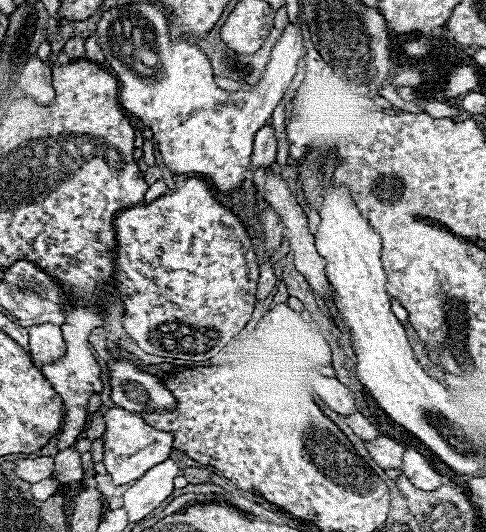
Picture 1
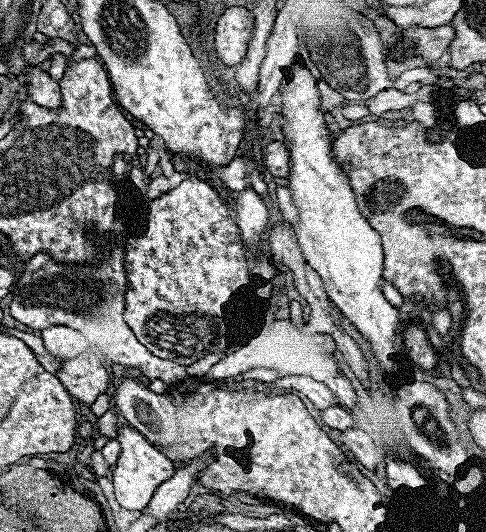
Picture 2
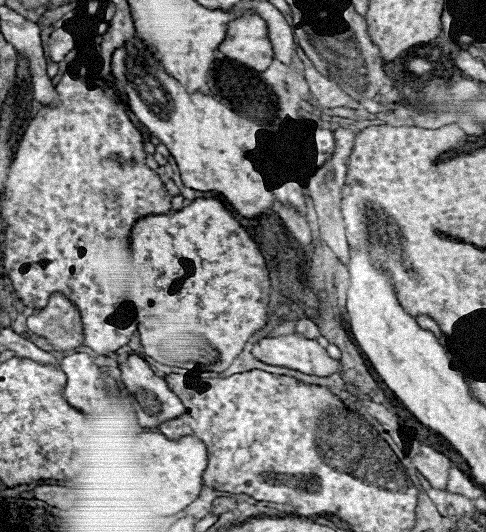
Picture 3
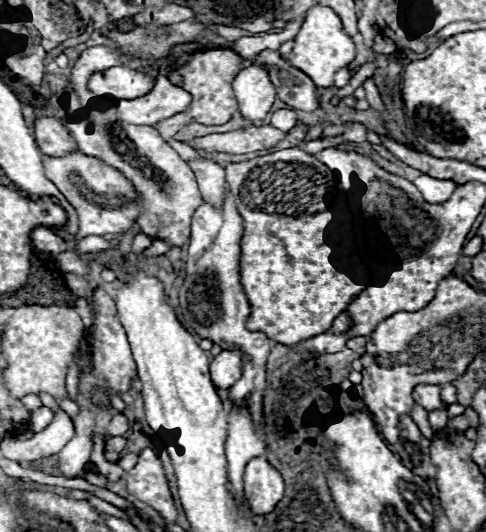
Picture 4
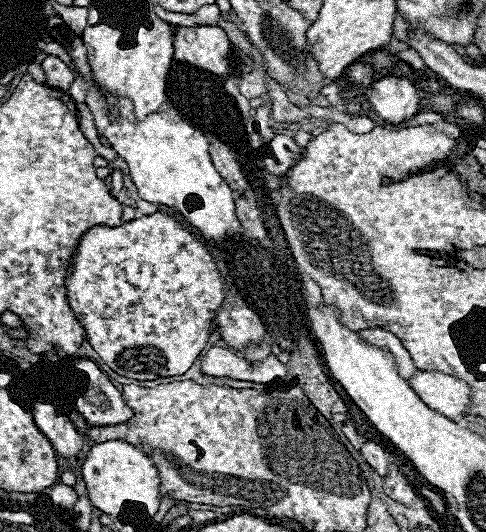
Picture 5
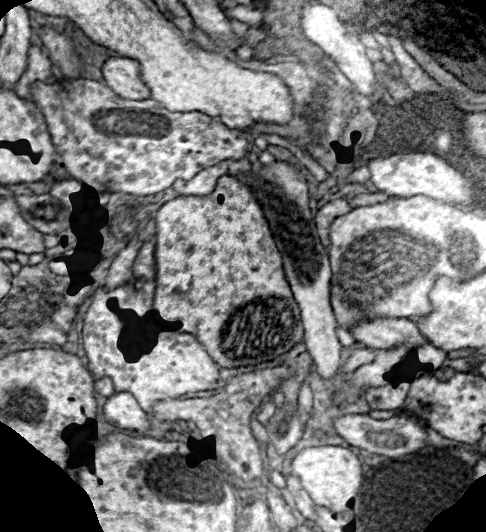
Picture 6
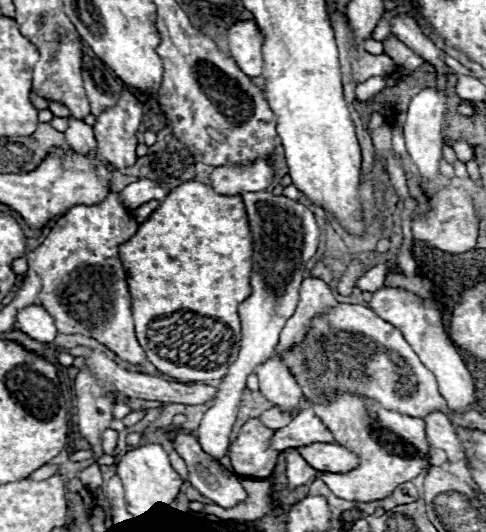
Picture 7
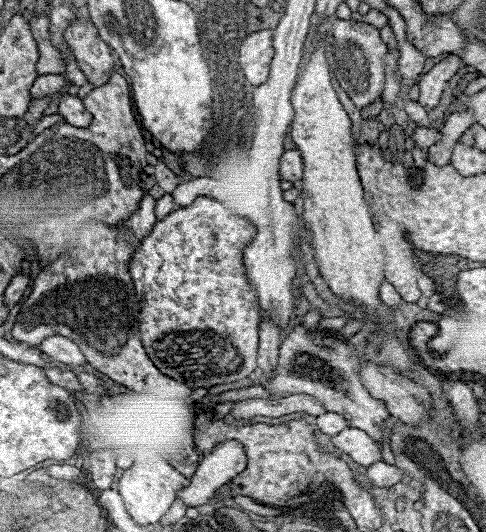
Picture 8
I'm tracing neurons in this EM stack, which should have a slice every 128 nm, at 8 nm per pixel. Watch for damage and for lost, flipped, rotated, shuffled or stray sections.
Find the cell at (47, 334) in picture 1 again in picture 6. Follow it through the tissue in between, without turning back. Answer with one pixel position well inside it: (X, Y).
(123, 410)

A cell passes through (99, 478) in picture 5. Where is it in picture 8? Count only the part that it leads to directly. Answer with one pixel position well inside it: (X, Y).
(148, 490)

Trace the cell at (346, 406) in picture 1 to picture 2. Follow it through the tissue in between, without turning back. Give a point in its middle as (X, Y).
(321, 397)

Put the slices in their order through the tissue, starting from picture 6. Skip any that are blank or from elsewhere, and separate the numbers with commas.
6, 7, 4, 8, 2, 1, 3, 5

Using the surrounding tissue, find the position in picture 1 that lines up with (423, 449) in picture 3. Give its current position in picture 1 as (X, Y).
(392, 445)

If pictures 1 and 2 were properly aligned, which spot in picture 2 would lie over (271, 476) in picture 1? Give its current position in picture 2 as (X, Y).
(273, 478)

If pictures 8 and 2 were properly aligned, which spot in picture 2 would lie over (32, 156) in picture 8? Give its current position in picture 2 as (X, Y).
(14, 151)

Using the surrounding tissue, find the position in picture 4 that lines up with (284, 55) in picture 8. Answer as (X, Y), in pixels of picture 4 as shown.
(238, 494)

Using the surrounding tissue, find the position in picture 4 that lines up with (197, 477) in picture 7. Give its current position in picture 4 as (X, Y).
(269, 52)

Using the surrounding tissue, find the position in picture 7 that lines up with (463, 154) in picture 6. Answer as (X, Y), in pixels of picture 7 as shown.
(465, 326)

